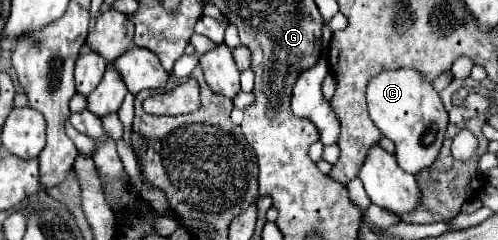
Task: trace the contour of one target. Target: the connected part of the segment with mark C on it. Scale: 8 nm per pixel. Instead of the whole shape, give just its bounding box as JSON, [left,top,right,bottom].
[367,69,449,173]

